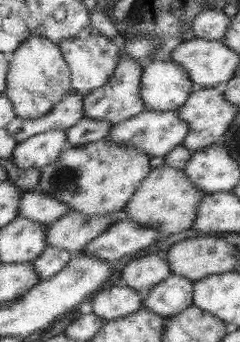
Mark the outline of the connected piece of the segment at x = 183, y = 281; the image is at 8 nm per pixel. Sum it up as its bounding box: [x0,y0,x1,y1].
[143,274,192,317]

